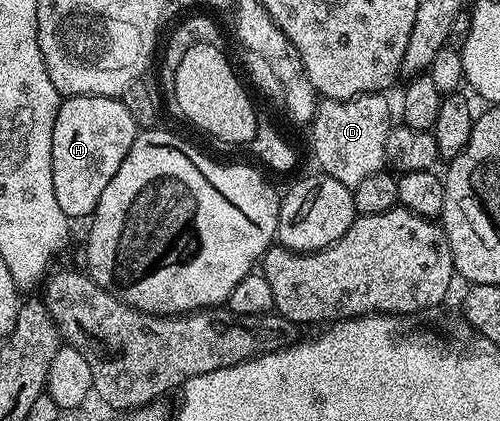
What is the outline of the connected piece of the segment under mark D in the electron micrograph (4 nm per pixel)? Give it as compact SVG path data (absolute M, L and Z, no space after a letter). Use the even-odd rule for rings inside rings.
M383 93L358 95L355 99L323 99L309 124L311 151L322 174L354 189L365 177L384 170L385 137L391 132L391 107Z

